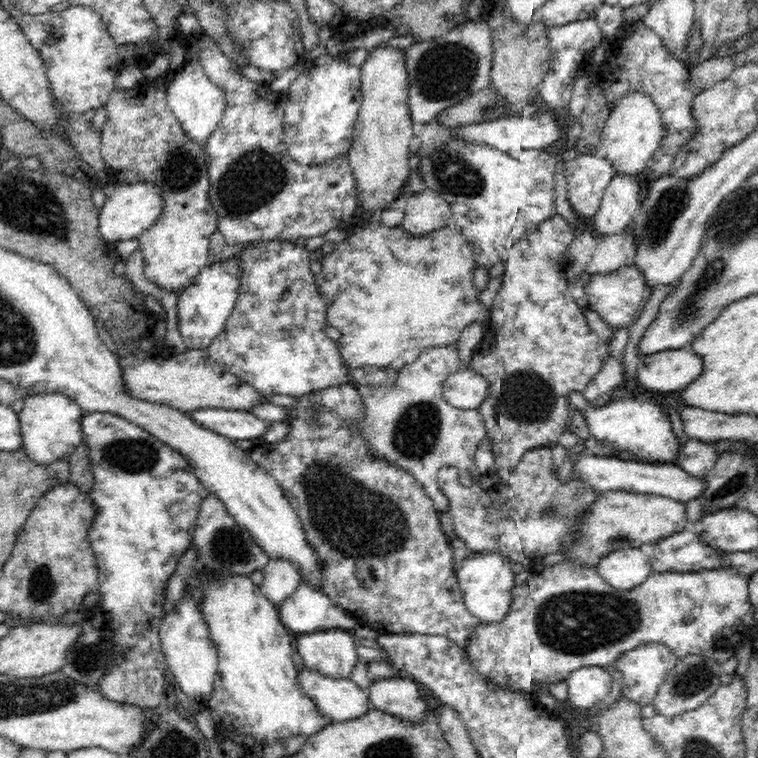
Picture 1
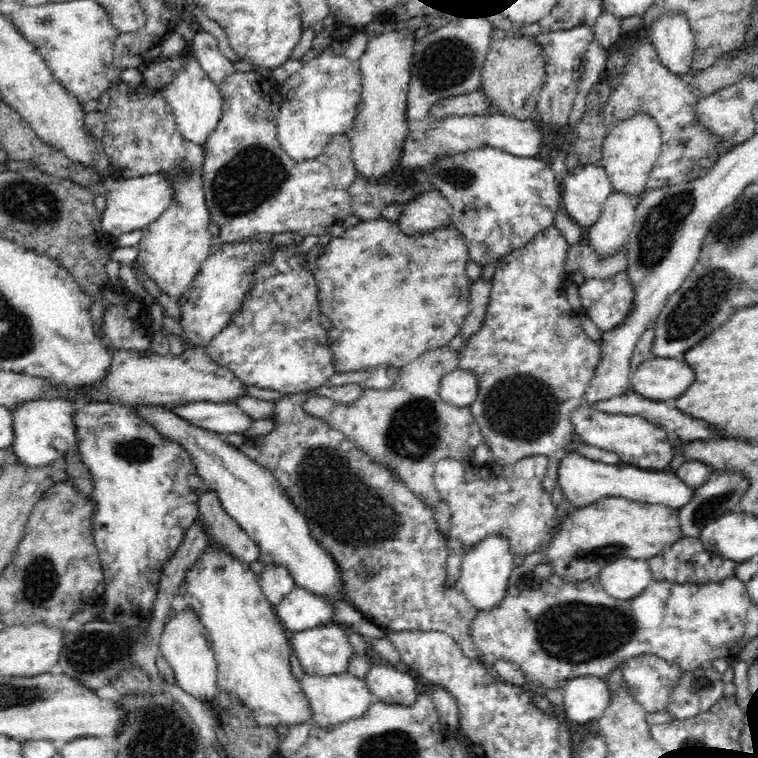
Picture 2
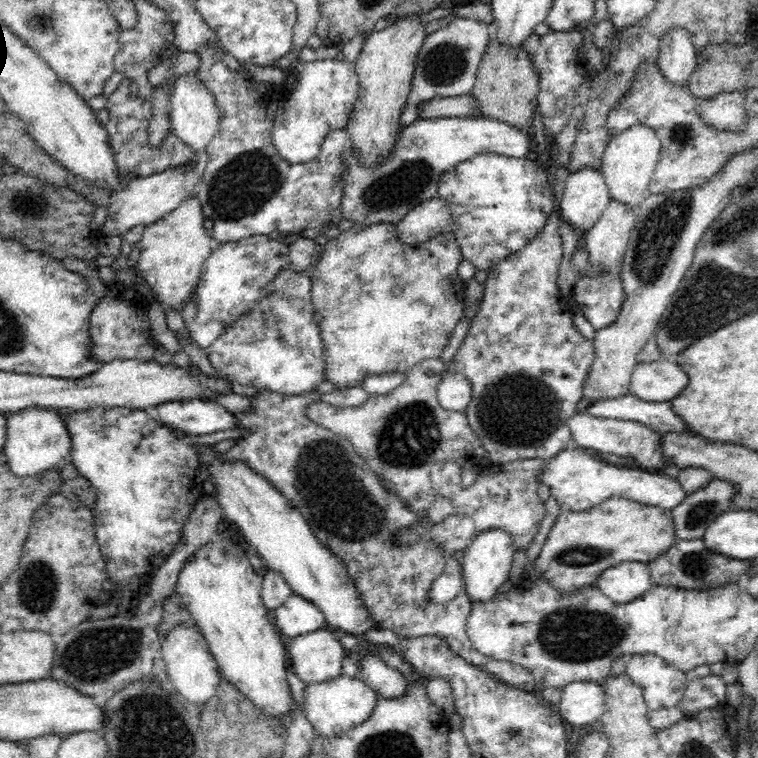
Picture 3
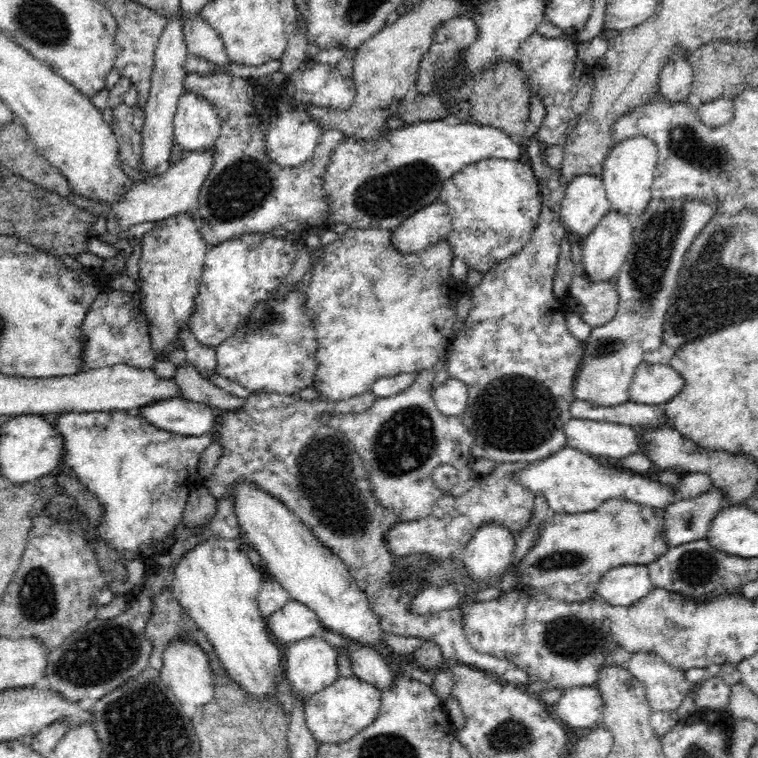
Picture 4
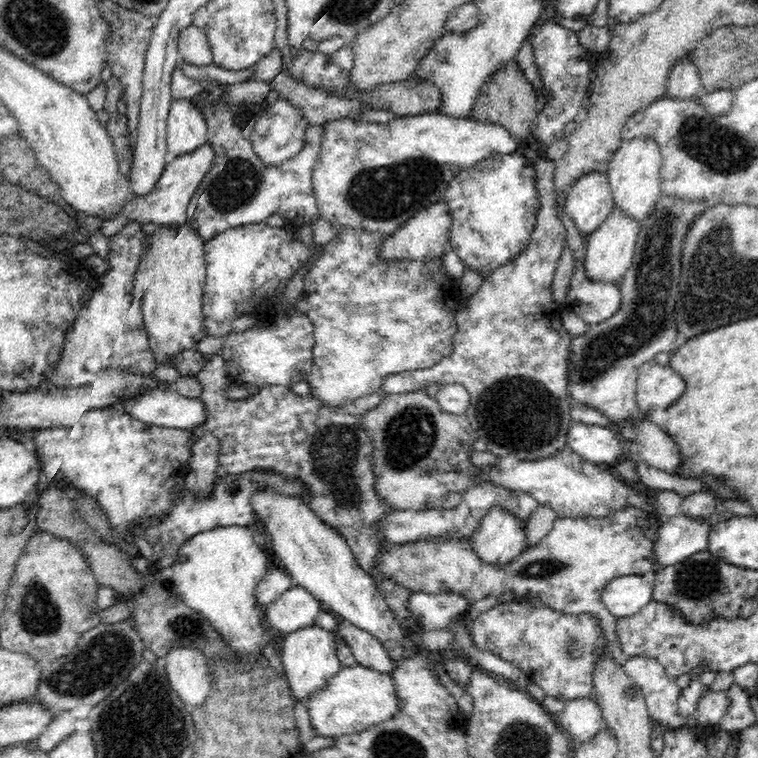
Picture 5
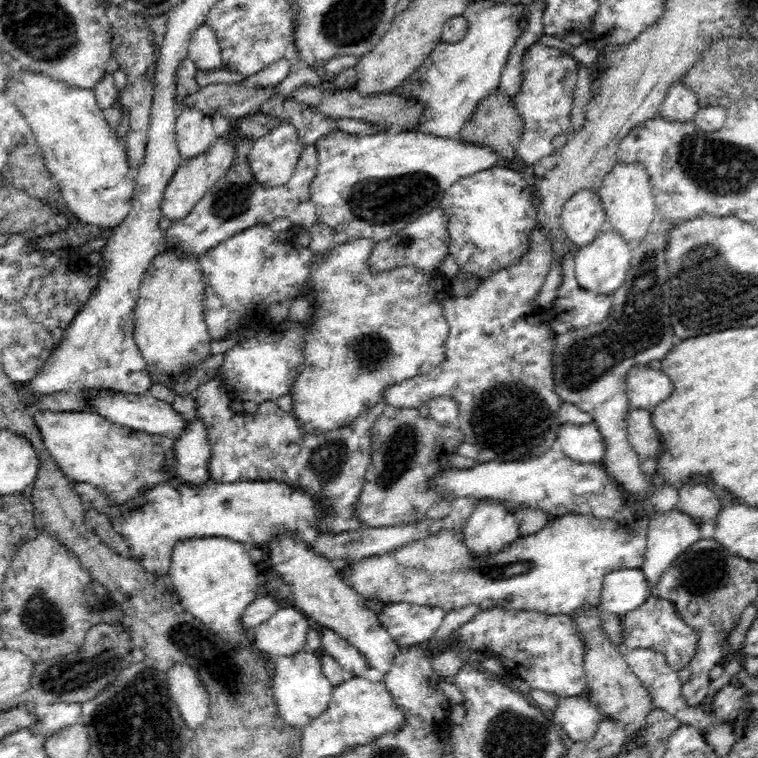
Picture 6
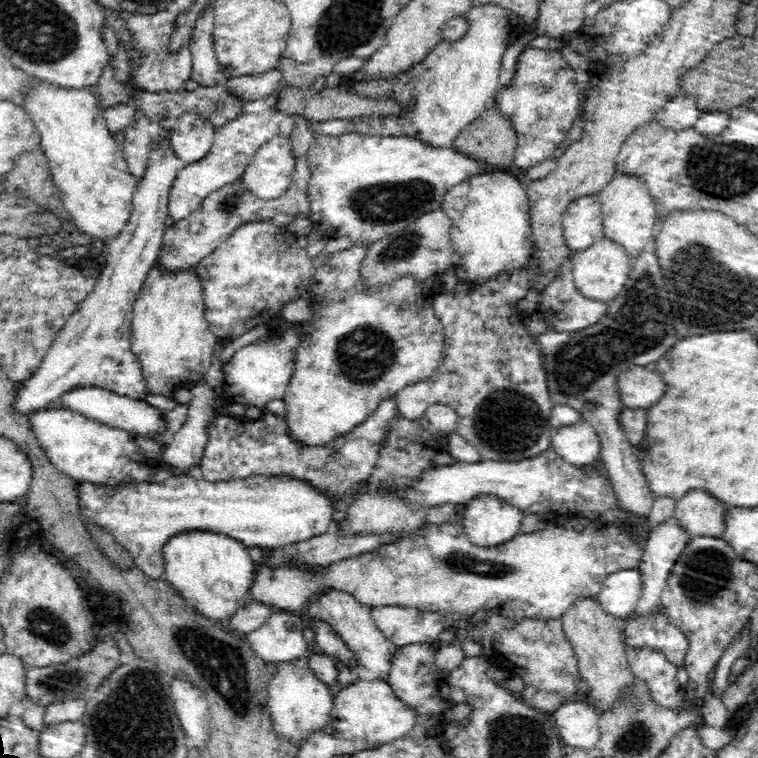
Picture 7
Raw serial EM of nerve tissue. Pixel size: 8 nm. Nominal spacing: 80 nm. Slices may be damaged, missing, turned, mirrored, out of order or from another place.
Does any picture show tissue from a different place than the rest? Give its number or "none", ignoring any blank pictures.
none

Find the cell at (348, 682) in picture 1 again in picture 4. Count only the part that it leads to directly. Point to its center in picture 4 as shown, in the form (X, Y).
(336, 715)

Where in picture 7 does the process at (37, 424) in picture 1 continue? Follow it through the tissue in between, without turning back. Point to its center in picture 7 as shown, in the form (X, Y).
(4, 473)

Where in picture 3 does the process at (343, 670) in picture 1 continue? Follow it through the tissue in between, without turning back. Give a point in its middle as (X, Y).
(317, 656)

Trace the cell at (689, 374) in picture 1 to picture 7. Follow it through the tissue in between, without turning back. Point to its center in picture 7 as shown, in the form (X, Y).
(639, 388)

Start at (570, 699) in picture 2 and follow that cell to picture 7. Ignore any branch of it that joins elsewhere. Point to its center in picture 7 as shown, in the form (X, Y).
(579, 725)

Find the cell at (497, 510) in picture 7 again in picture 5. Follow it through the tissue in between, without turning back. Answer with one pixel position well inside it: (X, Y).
(502, 536)

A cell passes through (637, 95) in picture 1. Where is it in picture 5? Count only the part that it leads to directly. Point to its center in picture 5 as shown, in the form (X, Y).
(634, 176)

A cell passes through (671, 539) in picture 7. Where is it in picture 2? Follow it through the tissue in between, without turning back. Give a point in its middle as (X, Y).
(722, 493)

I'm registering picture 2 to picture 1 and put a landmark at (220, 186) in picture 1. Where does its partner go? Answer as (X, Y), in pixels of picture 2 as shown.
(220, 179)

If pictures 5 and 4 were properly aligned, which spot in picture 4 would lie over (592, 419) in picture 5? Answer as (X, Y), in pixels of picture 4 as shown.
(586, 418)

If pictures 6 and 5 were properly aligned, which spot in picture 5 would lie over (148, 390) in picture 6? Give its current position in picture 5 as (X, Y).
(150, 383)

